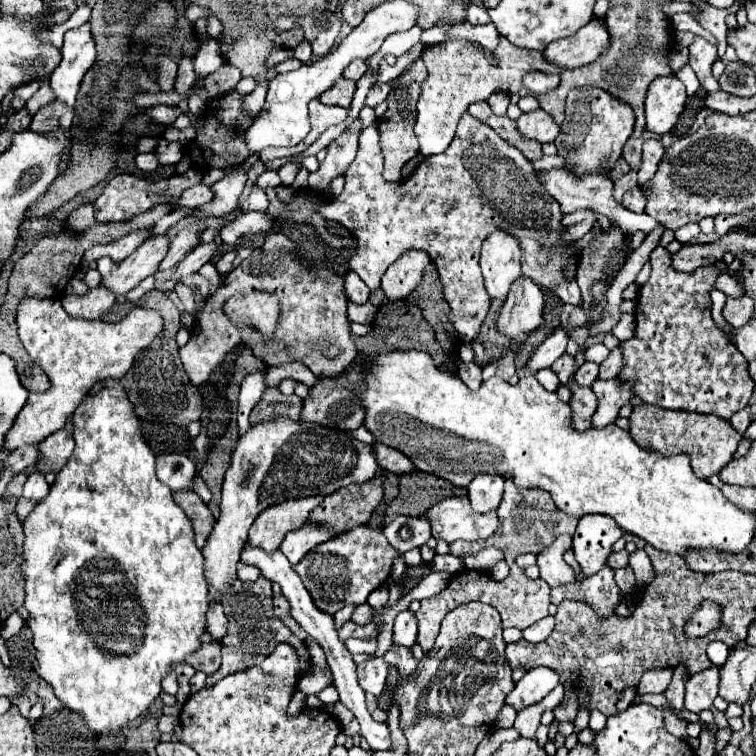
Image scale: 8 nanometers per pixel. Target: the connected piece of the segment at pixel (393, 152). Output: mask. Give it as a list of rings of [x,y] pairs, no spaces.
[[[417,59],[405,75],[395,79],[393,89],[387,97],[387,111],[377,121],[377,129],[379,129],[379,135],[381,135],[379,145],[381,145],[381,151],[383,151],[383,159],[385,159],[385,171],[383,171],[385,181],[397,181],[401,177],[401,167],[419,153],[419,141],[413,133],[413,121],[415,121],[417,97],[421,93],[419,91],[421,81],[425,81],[425,65],[423,65],[421,59]]]

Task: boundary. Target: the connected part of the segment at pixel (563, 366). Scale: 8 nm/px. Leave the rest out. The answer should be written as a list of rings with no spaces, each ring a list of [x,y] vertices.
[[[563,355],[563,357],[559,357],[553,365],[551,365],[551,369],[557,373],[557,377],[559,377],[559,381],[565,385],[567,381],[569,381],[569,377],[577,371],[577,365],[575,365],[575,359],[571,357],[571,355]]]

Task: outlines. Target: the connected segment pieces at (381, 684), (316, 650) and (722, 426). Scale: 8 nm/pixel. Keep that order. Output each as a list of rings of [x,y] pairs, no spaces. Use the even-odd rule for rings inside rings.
[[[369,659],[357,667],[361,689],[367,693],[373,693],[377,697],[385,689],[387,673],[389,673],[389,665],[383,659]]]
[[[307,637],[305,645],[307,645],[307,649],[309,649],[309,655],[311,655],[311,663],[313,663],[315,667],[319,667],[319,669],[327,671],[327,657],[325,657],[325,653],[323,653],[321,645],[317,645],[317,641],[315,641],[313,637]]]
[[[637,405],[629,417],[629,433],[637,445],[649,451],[663,453],[665,457],[673,457],[679,453],[689,455],[693,473],[699,479],[709,479],[711,475],[719,473],[725,463],[729,463],[737,451],[741,435],[731,427],[729,421],[717,415],[695,415],[689,411],[669,411],[657,409],[653,405]]]

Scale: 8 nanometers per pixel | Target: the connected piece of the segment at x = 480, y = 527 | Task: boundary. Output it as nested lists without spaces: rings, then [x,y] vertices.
[[[449,497],[433,505],[425,517],[431,523],[431,533],[435,539],[453,543],[457,539],[477,541],[487,539],[497,531],[497,513],[473,513],[467,497]]]

